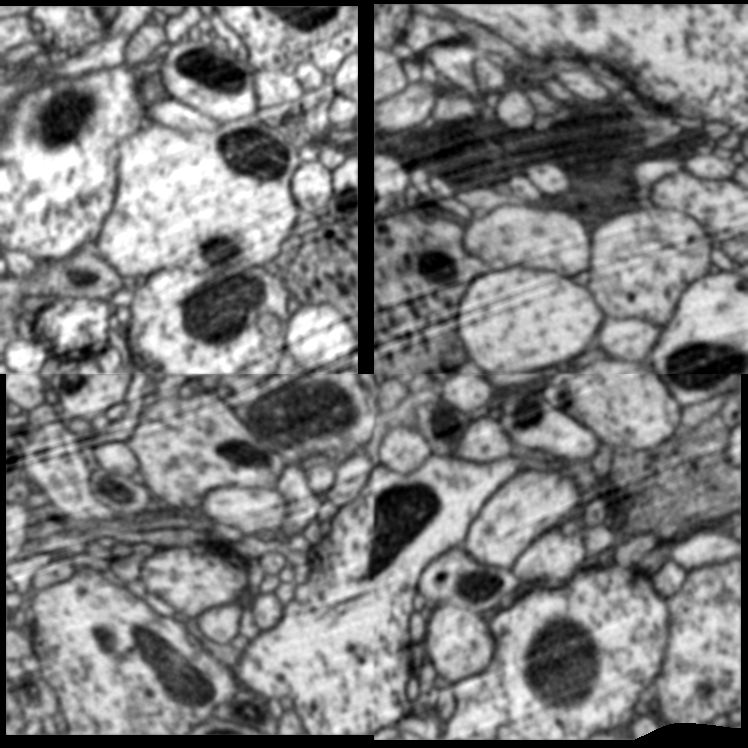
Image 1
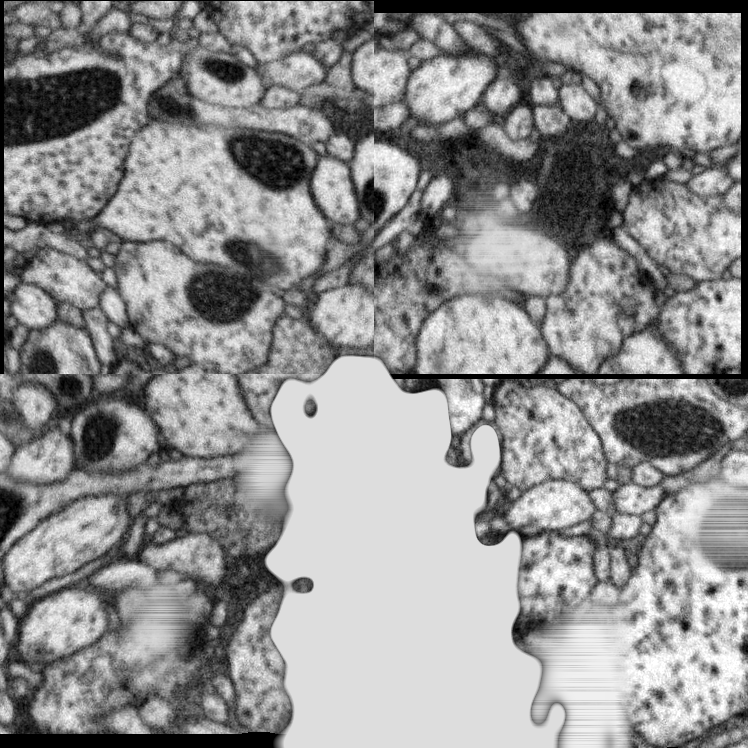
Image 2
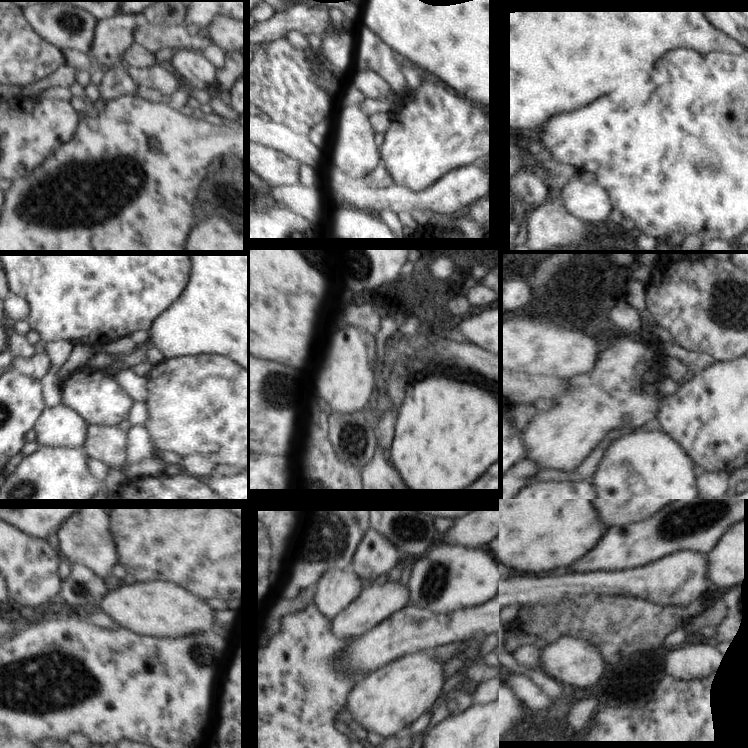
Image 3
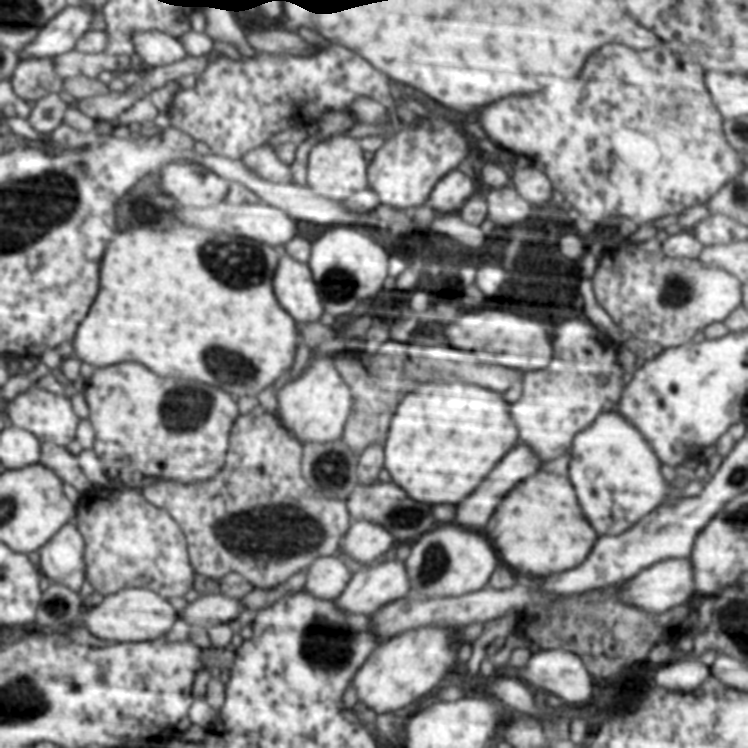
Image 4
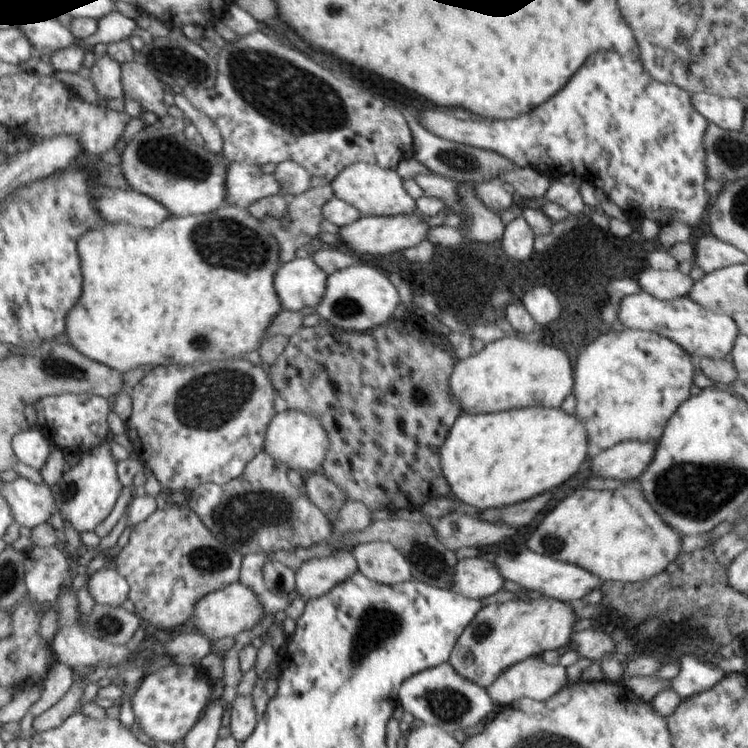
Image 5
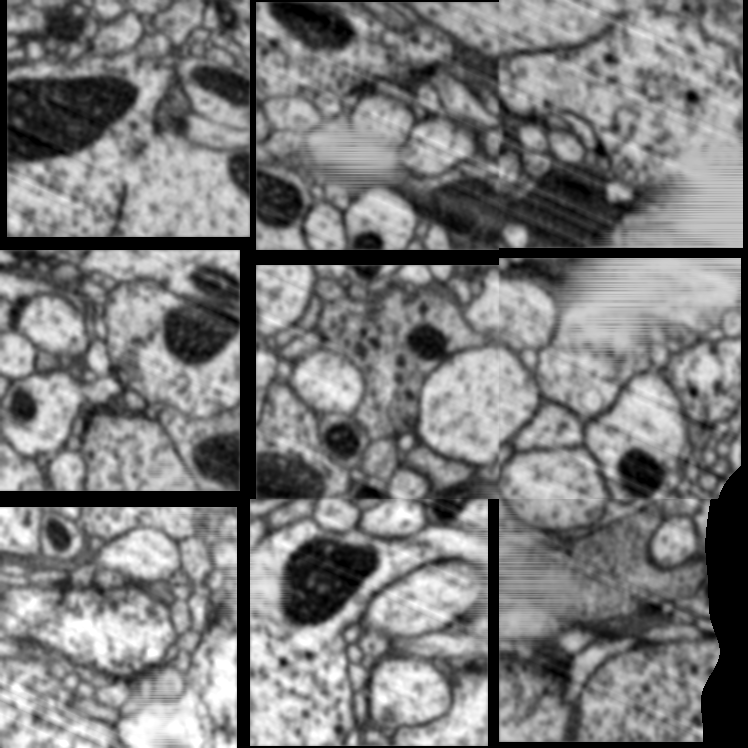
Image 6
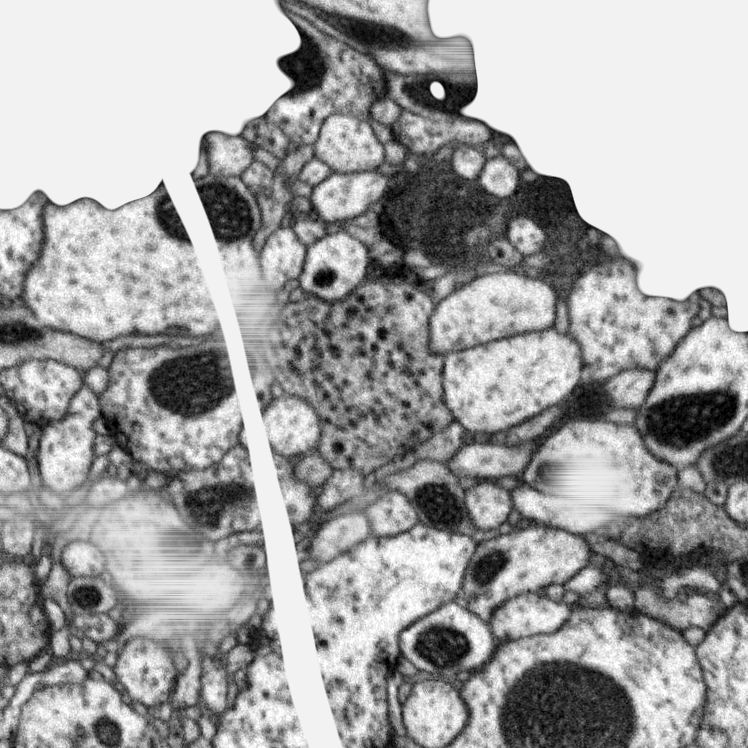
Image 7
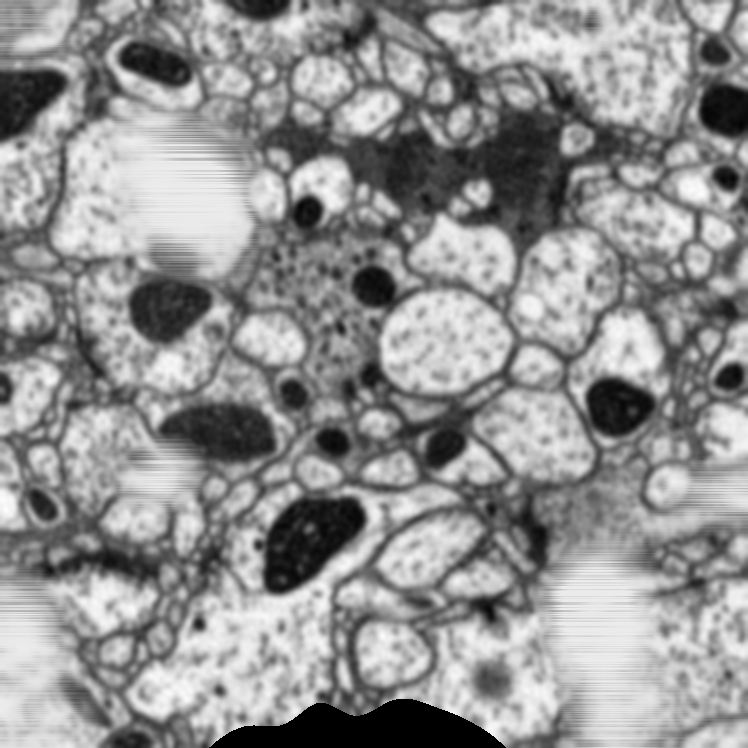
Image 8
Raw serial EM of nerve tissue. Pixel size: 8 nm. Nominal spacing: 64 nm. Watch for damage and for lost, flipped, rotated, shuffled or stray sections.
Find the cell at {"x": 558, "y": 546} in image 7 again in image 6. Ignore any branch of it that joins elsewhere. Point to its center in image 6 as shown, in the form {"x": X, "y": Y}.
{"x": 428, "y": 600}

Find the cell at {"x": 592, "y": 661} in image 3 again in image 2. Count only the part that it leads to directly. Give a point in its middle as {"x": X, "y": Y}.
{"x": 198, "y": 555}

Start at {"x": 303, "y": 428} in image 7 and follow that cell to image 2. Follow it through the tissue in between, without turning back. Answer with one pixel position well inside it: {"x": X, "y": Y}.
{"x": 350, "y": 317}

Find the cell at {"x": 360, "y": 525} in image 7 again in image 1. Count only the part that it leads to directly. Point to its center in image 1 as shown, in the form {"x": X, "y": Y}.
{"x": 351, "y": 479}

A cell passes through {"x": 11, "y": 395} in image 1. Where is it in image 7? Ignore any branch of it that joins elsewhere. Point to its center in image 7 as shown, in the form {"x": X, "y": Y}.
{"x": 9, "y": 473}

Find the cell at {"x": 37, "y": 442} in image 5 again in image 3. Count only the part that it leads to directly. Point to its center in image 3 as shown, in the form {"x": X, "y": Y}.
{"x": 59, "y": 426}

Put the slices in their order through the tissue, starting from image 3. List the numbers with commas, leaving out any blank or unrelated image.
3, 4, 2, 6, 8, 1, 5, 7

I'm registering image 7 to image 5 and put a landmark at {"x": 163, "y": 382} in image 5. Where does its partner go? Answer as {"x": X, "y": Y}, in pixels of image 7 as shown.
{"x": 139, "y": 356}

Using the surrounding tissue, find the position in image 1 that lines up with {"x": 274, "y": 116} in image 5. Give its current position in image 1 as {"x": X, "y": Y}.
{"x": 284, "y": 20}

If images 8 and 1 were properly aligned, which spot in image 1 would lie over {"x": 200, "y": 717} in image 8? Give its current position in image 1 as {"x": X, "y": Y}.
{"x": 306, "y": 695}

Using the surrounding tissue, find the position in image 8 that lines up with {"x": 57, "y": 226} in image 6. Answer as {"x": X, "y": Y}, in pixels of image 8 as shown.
{"x": 6, "y": 216}

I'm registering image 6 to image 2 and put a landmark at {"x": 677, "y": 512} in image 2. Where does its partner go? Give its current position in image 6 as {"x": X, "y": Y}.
{"x": 263, "y": 558}

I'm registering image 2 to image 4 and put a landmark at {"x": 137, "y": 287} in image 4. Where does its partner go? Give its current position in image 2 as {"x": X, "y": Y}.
{"x": 173, "y": 177}

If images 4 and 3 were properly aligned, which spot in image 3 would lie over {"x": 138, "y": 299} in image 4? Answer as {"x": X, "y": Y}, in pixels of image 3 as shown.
{"x": 226, "y": 295}

